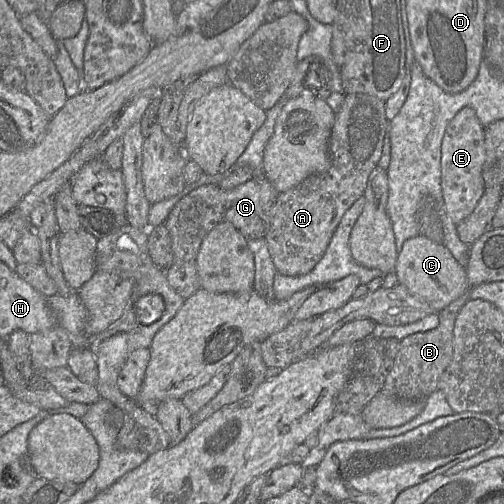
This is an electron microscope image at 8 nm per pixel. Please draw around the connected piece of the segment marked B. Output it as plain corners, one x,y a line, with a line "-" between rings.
469,290
451,302
438,313
437,328
425,332
417,332
400,340
400,348
395,357
393,367
388,373
382,393
405,400
426,399
438,389
438,381
453,358
453,335
455,319
469,300

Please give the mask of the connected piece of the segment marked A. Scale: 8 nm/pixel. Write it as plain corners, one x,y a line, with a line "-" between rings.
345,94
342,105
335,112
329,138
328,169
311,174
297,186
279,193
274,205
267,212
267,231
264,237
277,273
299,276
310,272
323,256
344,213
364,195
369,175
378,165
388,131
385,103
386,101
368,94

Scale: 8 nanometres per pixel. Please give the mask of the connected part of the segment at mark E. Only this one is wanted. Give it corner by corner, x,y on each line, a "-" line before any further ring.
471,107
462,108
447,125
441,143
441,188
444,213
457,225
469,216
485,191
482,167
485,161
484,126

